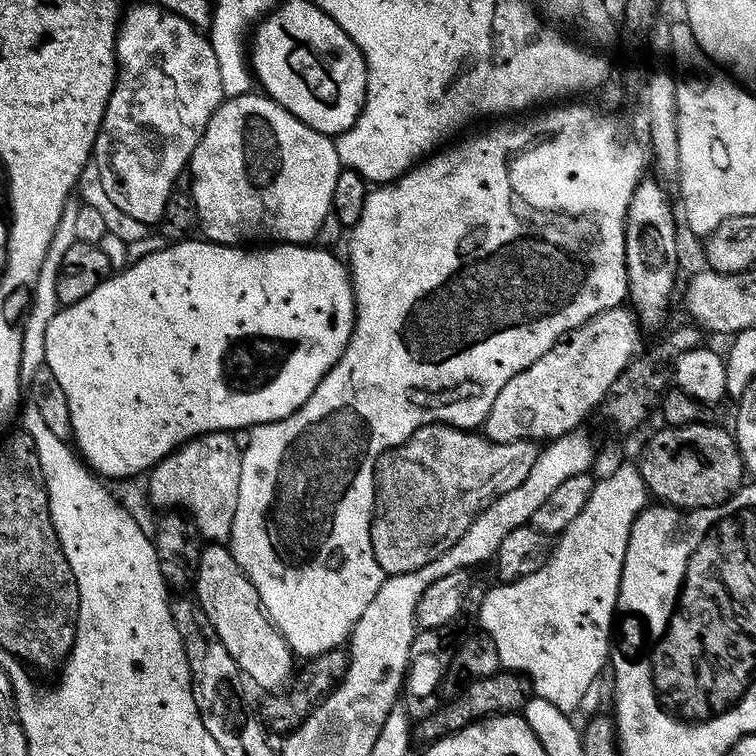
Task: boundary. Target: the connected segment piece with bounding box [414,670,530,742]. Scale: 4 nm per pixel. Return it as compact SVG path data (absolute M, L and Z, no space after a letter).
M501 670L481 680L467 681L459 689L459 692L460 697L457 700L450 701L445 708L444 705L437 707L434 714L430 714L415 725L414 736L417 741L418 739L424 740L423 742L440 740L442 737L462 730L474 722L485 720L488 716L519 713L529 700L530 685L524 676L511 671Z

